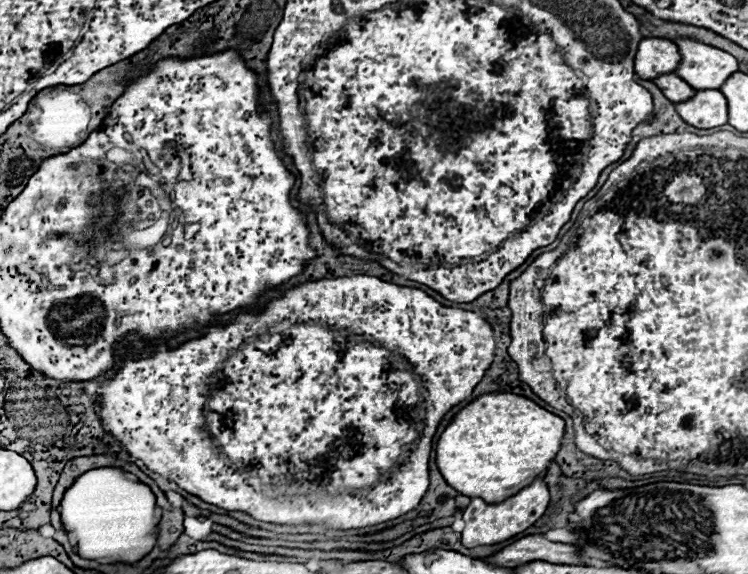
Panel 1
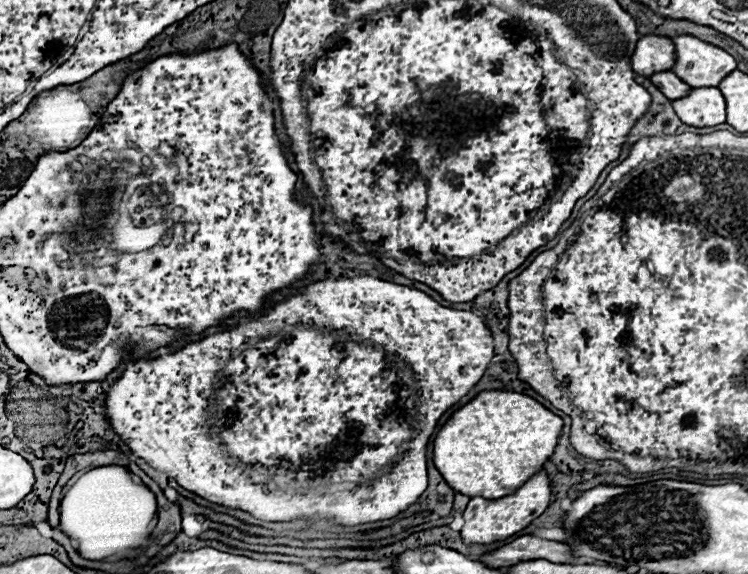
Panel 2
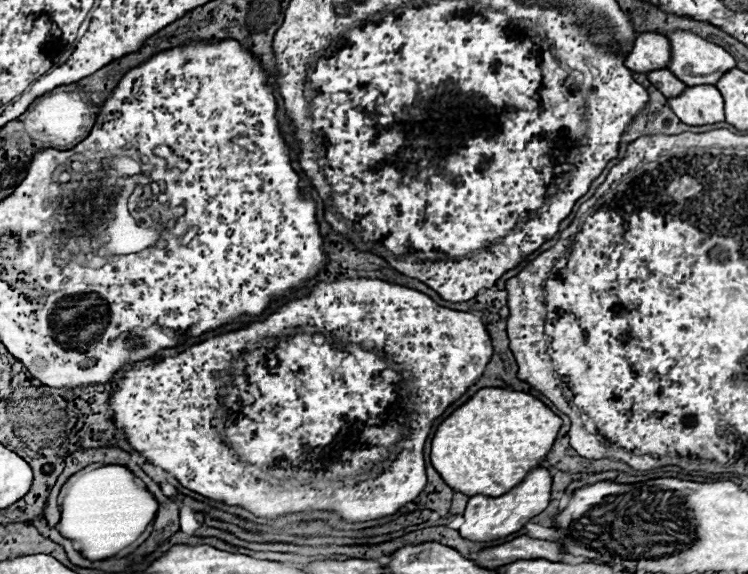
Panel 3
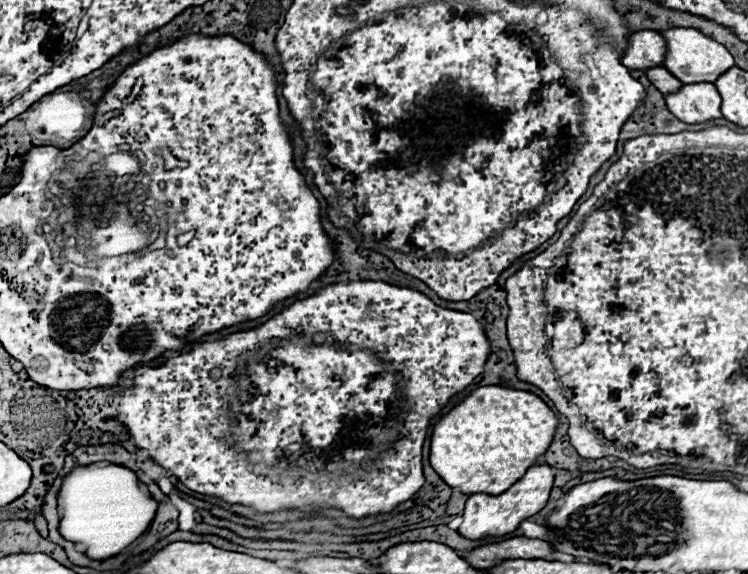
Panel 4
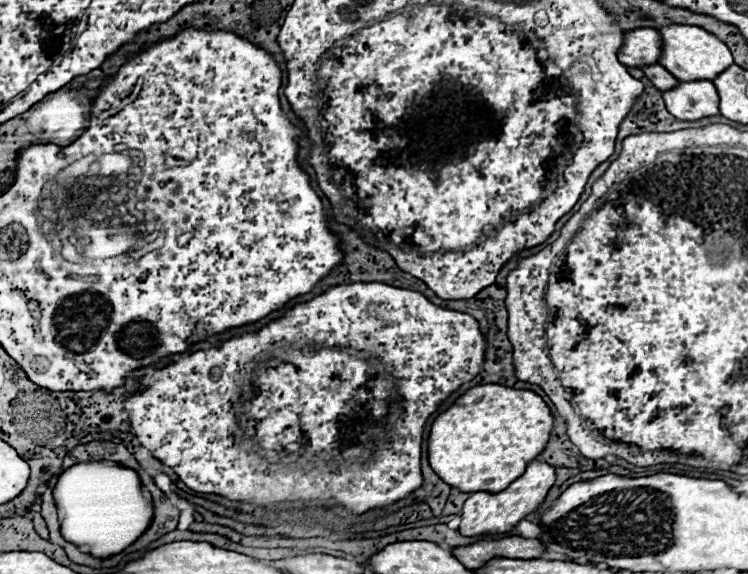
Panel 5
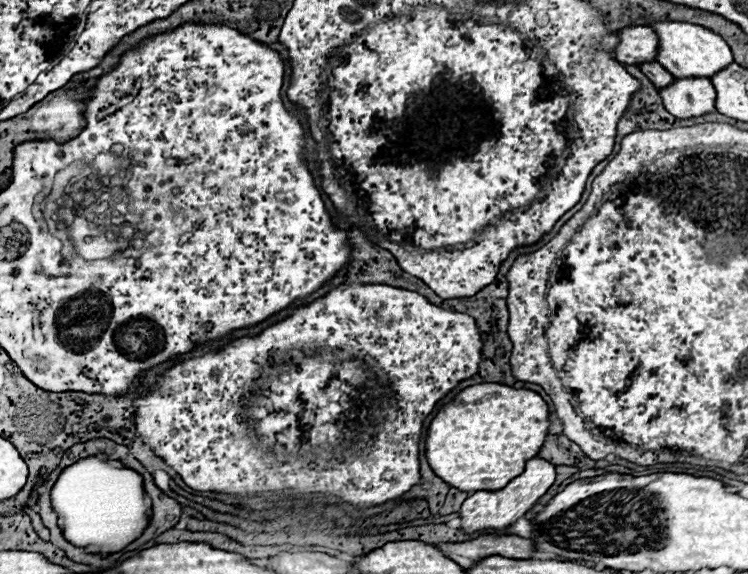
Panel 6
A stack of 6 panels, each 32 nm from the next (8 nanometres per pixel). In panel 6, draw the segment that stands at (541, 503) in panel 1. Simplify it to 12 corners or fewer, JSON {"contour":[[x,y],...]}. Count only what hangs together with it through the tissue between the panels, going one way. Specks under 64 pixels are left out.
{"contour":[[544,458],[502,490],[470,494],[462,530],[504,530],[524,516],[554,484]]}

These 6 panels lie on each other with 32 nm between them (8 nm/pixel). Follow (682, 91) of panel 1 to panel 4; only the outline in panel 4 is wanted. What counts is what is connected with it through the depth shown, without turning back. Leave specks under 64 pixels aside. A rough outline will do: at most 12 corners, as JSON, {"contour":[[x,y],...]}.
{"contour":[[648,68],[646,76],[662,92],[674,92],[680,88],[666,68]]}

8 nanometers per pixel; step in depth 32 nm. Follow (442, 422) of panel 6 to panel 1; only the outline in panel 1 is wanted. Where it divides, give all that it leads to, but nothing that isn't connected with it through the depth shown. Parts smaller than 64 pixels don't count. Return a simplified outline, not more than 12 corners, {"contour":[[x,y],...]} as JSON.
{"contour":[[488,392],[436,442],[460,494],[498,502],[542,476],[564,420]]}

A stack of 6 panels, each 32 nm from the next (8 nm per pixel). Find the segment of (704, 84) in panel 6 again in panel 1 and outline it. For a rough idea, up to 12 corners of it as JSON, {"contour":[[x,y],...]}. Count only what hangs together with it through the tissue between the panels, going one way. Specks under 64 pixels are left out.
{"contour":[[696,90],[674,106],[694,128],[728,122],[728,104],[720,90]]}

